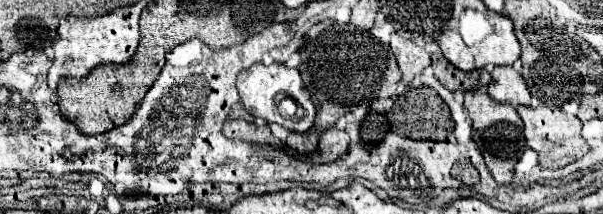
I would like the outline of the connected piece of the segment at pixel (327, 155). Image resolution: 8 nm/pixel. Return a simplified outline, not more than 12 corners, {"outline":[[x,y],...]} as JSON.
{"outline":[[328,129],[320,147],[308,159],[312,163],[332,163],[350,145],[342,129]]}

